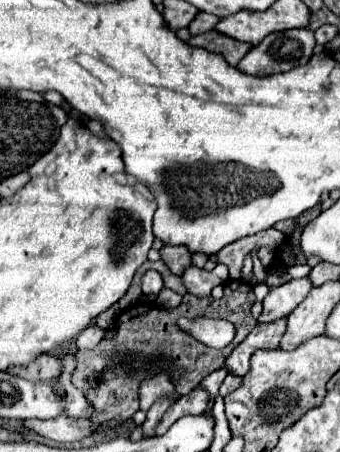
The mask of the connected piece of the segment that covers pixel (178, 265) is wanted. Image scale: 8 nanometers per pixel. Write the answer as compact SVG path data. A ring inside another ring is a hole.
M163 245L161 247L161 261L169 267L169 271L177 277L183 275L183 271L191 265L191 253L185 247L171 247Z

